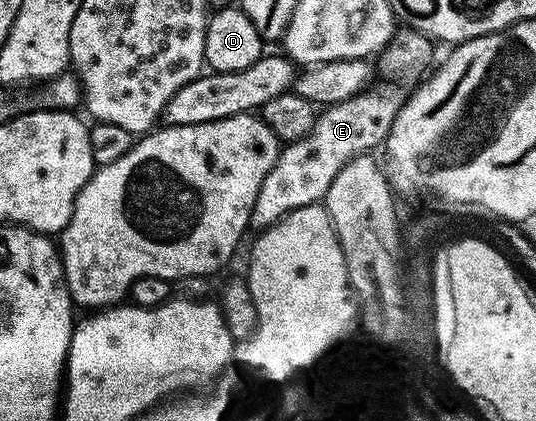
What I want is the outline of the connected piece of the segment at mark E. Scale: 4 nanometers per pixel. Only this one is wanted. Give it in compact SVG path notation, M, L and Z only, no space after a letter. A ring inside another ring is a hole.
M414 27L400 28L377 57L378 76L380 73L387 82L384 85L372 84L358 97L326 106L304 137L280 148L279 158L273 163L269 175L265 175L261 191L257 191L250 228L262 231L301 207L322 202L329 191L329 183L337 179L337 171L341 171L341 167L349 164L354 157L370 154L375 151L371 149L378 145L380 148L386 142L389 131L393 131L393 119L397 119L405 100L403 95L395 93L395 89L424 71L435 53L434 47L432 38L426 33L420 33Z

